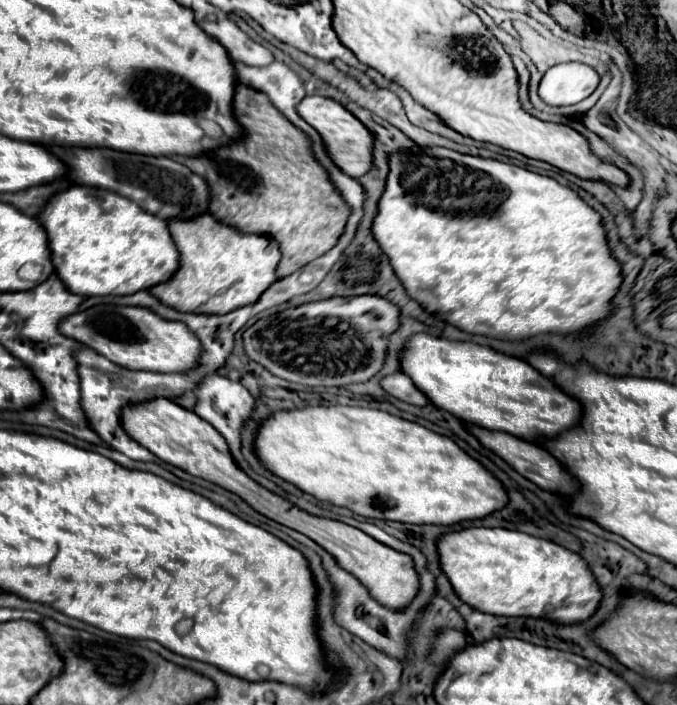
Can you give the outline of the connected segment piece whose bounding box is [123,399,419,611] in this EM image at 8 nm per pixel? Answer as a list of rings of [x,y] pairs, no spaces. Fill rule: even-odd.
[[[155,399],[149,403],[137,403],[137,405],[125,407],[123,427],[127,429],[127,433],[131,433],[131,437],[135,441],[139,441],[143,447],[147,447],[151,453],[155,453],[165,463],[171,463],[171,465],[187,471],[189,475],[207,479],[211,483],[217,483],[217,485],[237,493],[255,511],[263,513],[265,517],[311,537],[315,543],[319,543],[323,549],[327,549],[345,571],[355,575],[367,587],[371,597],[375,601],[379,601],[383,607],[403,611],[417,597],[419,577],[413,567],[411,555],[395,551],[395,549],[375,541],[373,537],[359,531],[357,527],[351,527],[351,525],[335,521],[335,519],[311,515],[311,513],[299,509],[297,505],[289,503],[287,499],[279,497],[277,493],[261,487],[247,473],[243,473],[243,469],[237,465],[235,457],[229,451],[225,437],[213,425],[209,425],[205,419],[201,419],[197,413],[187,411],[169,399]]]

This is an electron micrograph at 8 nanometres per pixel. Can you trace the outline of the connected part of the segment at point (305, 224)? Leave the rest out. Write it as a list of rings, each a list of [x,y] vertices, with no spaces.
[[[237,85],[233,111],[237,121],[245,127],[245,139],[221,147],[217,151],[207,153],[205,157],[173,157],[175,161],[183,161],[193,173],[199,173],[203,179],[211,185],[211,215],[219,219],[219,223],[229,225],[233,229],[239,229],[241,233],[259,233],[259,235],[271,235],[279,247],[281,247],[281,263],[277,269],[277,277],[283,279],[313,259],[325,255],[329,249],[333,249],[339,241],[339,237],[345,231],[345,223],[351,215],[351,207],[343,201],[337,187],[331,183],[327,169],[315,159],[311,149],[311,139],[297,129],[291,121],[287,121],[267,99],[265,93],[247,89],[243,85]]]

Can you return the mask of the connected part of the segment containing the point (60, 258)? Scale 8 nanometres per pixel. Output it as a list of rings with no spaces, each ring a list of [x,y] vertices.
[[[71,185],[47,203],[39,221],[49,231],[51,261],[57,275],[75,295],[133,295],[173,279],[179,269],[179,251],[167,221],[111,191]]]

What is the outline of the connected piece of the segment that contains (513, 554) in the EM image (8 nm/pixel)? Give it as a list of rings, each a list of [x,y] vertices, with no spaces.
[[[471,527],[459,533],[447,533],[447,537],[439,541],[439,557],[443,557],[443,571],[447,573],[459,599],[489,615],[533,617],[555,621],[557,625],[575,625],[587,621],[599,609],[603,599],[601,585],[579,553],[521,531]]]

